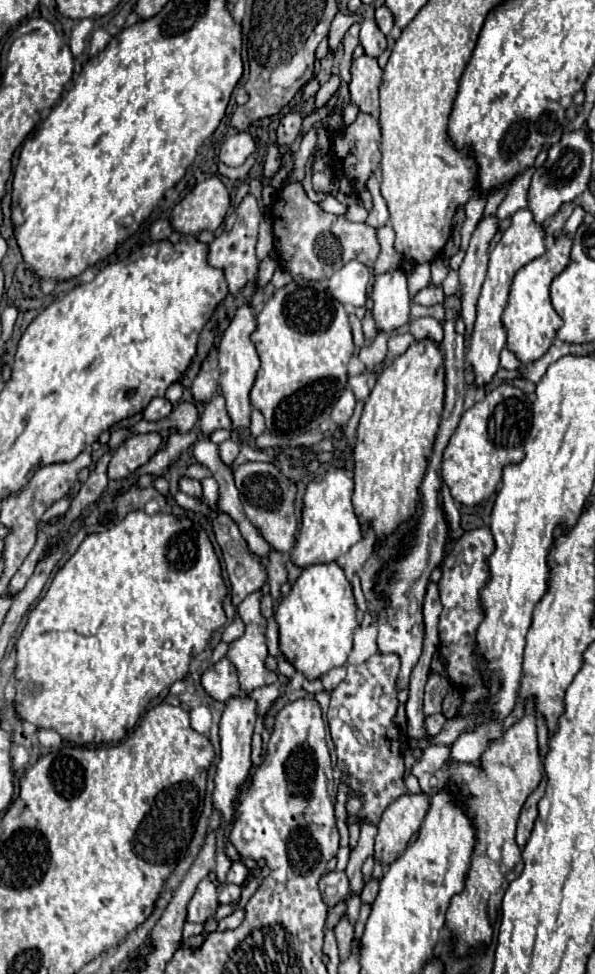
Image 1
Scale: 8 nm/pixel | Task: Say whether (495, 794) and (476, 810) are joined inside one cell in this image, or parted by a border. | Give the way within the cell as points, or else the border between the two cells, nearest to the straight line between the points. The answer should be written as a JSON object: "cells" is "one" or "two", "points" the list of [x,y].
{"cells":"one","points":[[488,805]]}

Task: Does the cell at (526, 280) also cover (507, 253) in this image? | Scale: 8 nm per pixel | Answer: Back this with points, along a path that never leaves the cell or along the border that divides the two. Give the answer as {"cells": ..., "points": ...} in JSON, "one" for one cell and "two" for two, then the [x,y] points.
{"cells":"two","points":[[504,313],[508,305],[513,277],[516,277],[517,271],[521,267],[528,265],[529,261],[544,255],[546,247]]}

